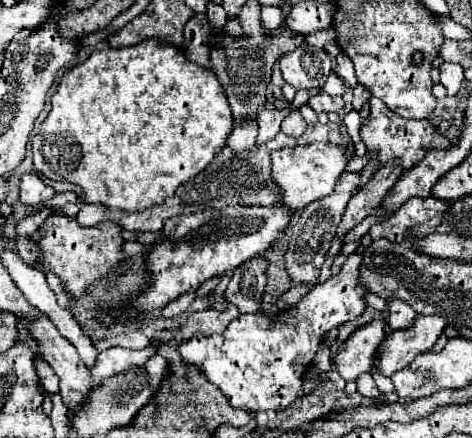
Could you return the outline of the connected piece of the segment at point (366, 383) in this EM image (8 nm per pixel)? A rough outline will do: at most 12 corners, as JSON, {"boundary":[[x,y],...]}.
{"boundary":[[370,373],[357,379],[357,391],[370,398],[380,392]]}

